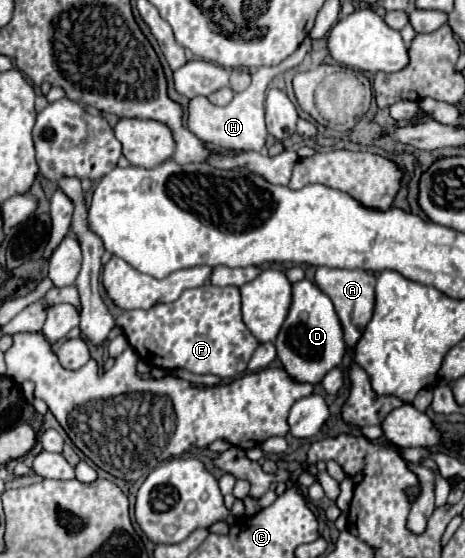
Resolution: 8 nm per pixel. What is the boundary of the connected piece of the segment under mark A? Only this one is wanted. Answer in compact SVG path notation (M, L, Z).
M322 266L322 268L316 270L316 284L334 302L336 314L338 314L338 318L342 322L342 328L344 328L346 346L350 350L354 350L358 340L362 338L364 328L372 320L372 312L374 312L374 284L376 284L374 274L368 274L366 270L340 270L340 268Z

